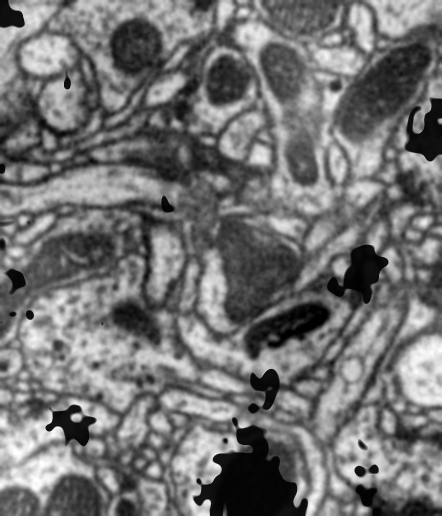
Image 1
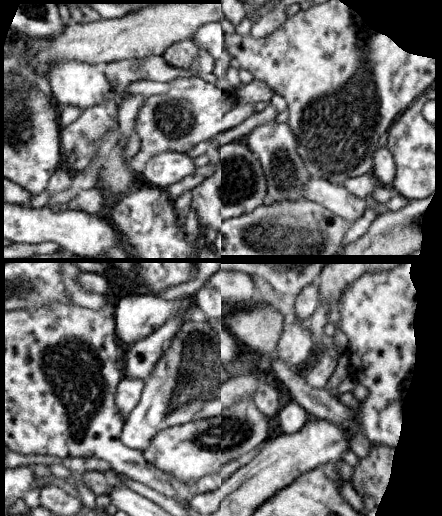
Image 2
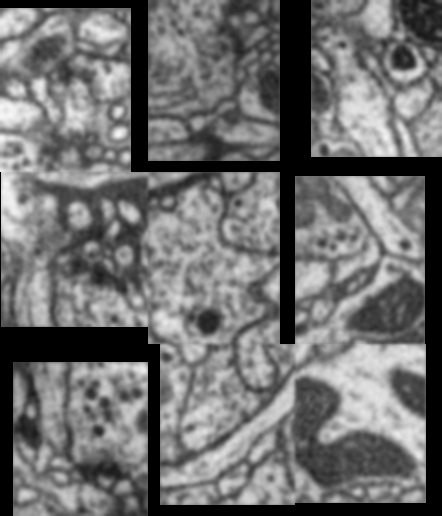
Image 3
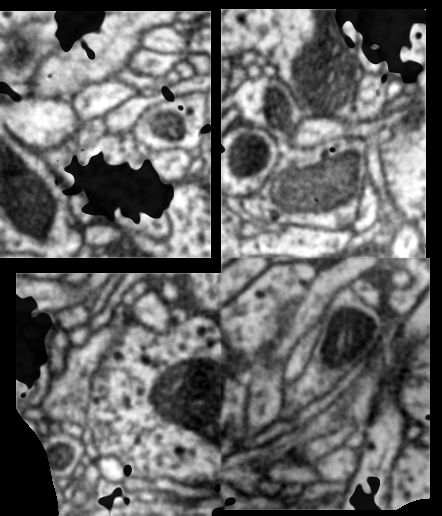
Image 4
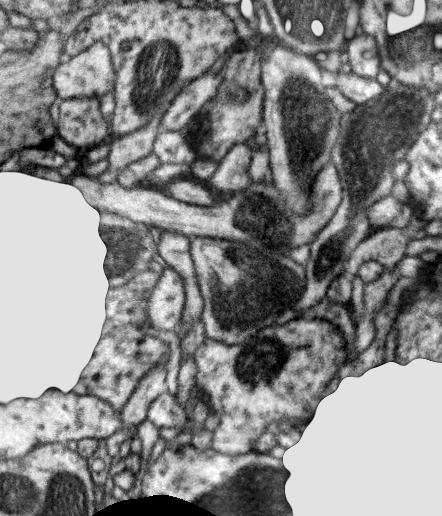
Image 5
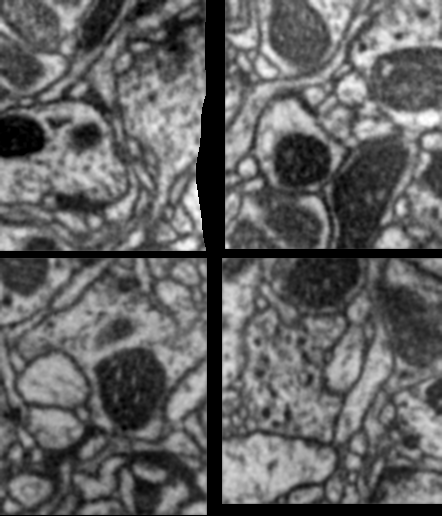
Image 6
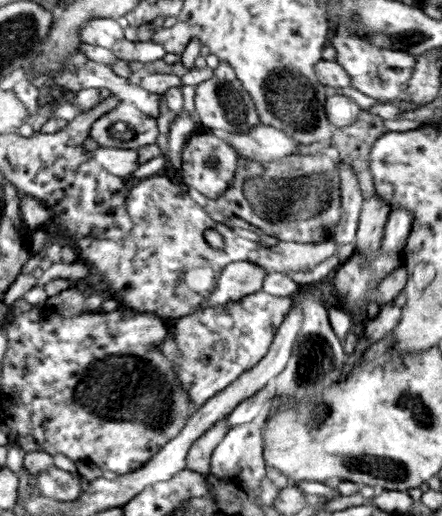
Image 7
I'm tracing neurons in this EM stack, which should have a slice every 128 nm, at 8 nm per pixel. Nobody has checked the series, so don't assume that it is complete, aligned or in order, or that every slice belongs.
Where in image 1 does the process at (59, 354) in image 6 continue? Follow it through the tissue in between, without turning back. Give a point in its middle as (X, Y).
(49, 54)

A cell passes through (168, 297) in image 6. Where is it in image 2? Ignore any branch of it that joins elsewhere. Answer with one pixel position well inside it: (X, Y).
(216, 39)

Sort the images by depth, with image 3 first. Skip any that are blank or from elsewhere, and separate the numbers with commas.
3, 7, 4, 2, 1, 5, 6

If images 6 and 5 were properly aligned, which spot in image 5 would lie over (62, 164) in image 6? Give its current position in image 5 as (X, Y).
(302, 393)

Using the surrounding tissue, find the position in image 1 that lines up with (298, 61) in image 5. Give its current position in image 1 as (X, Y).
(290, 46)

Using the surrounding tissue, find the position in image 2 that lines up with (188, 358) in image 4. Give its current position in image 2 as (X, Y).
(82, 328)

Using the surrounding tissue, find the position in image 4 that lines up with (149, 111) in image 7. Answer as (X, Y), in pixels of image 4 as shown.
(196, 112)

